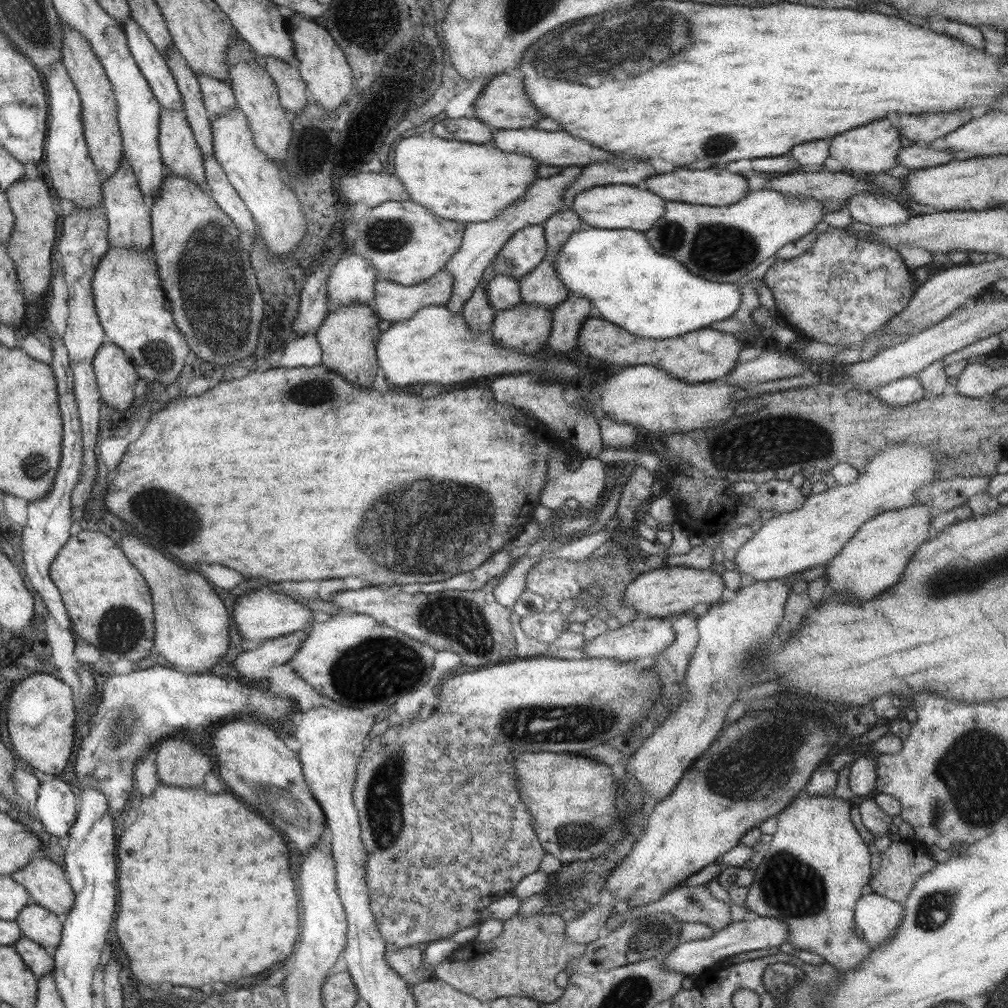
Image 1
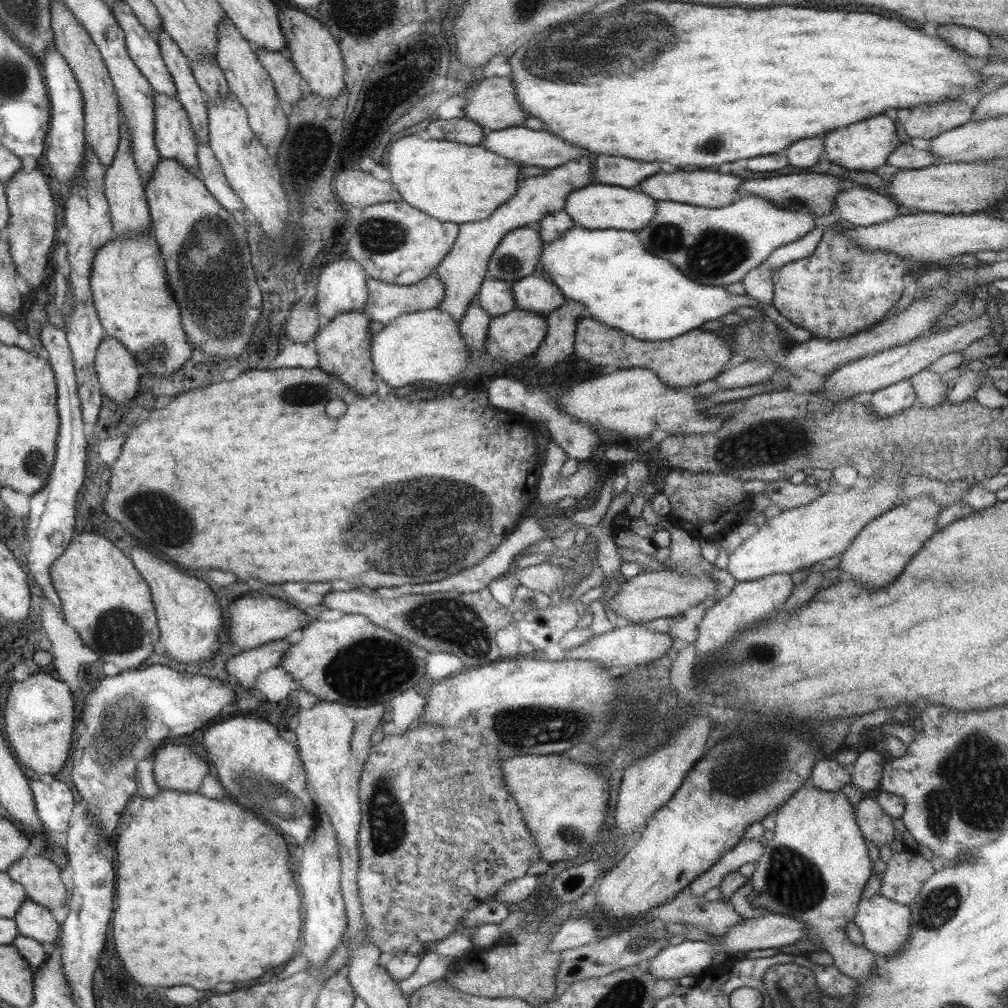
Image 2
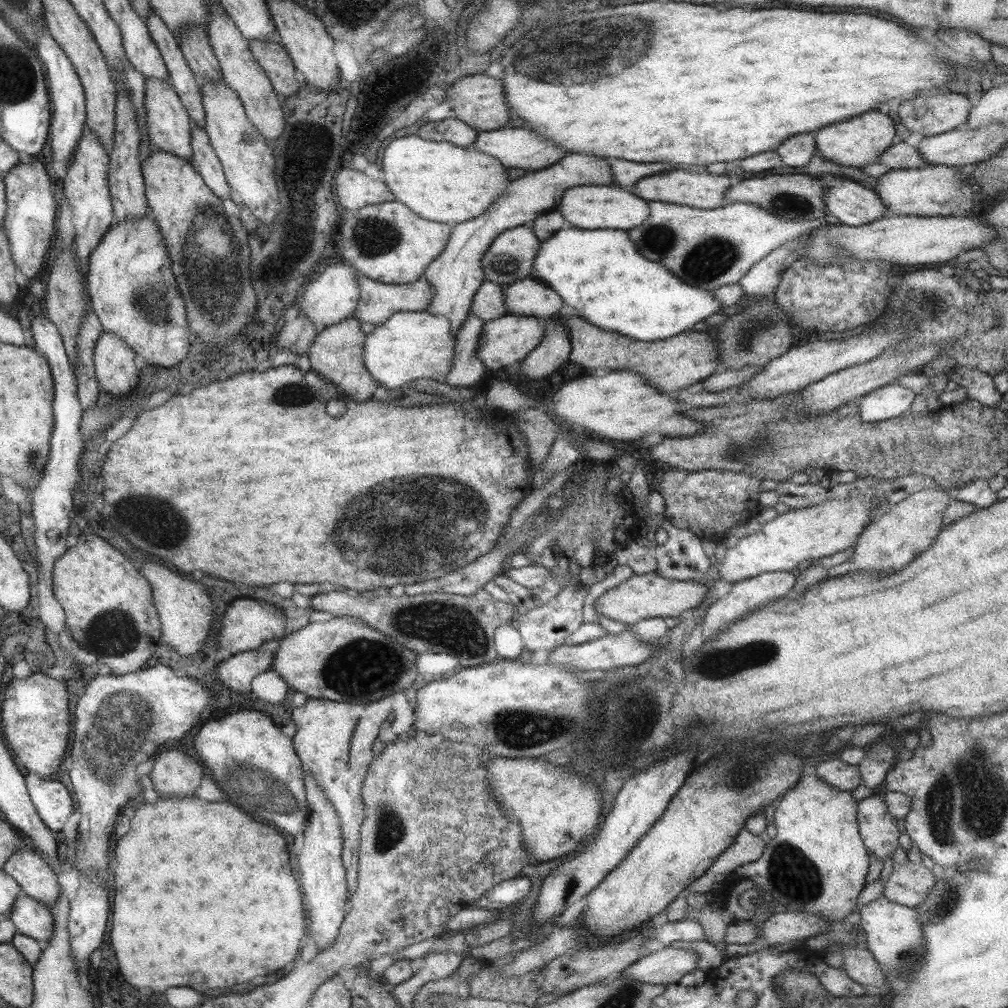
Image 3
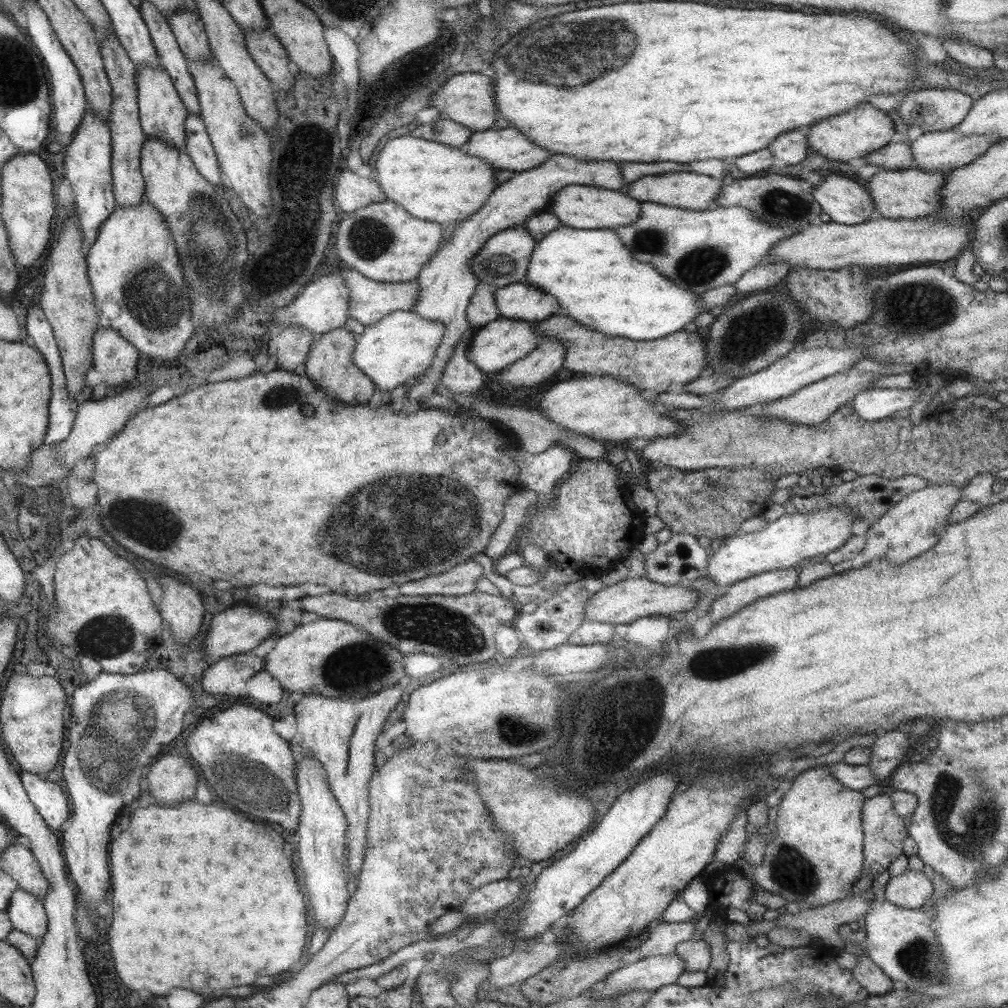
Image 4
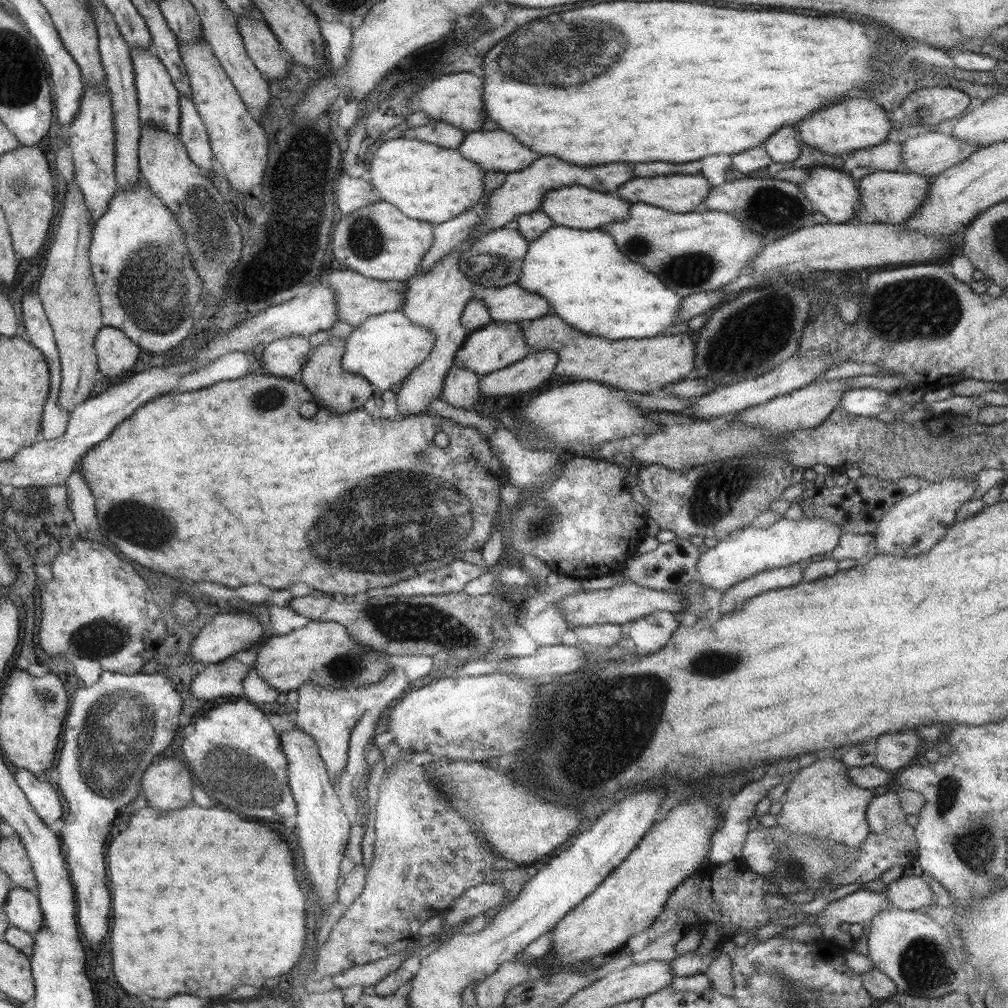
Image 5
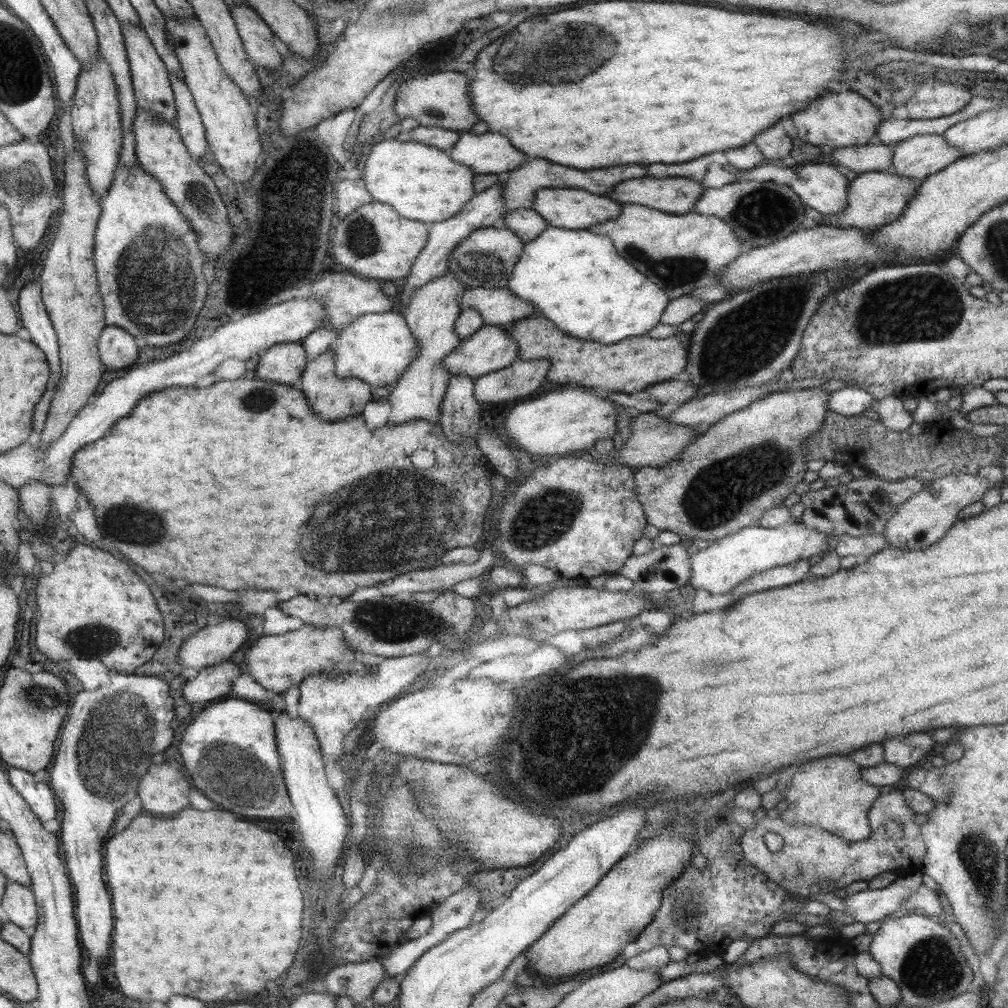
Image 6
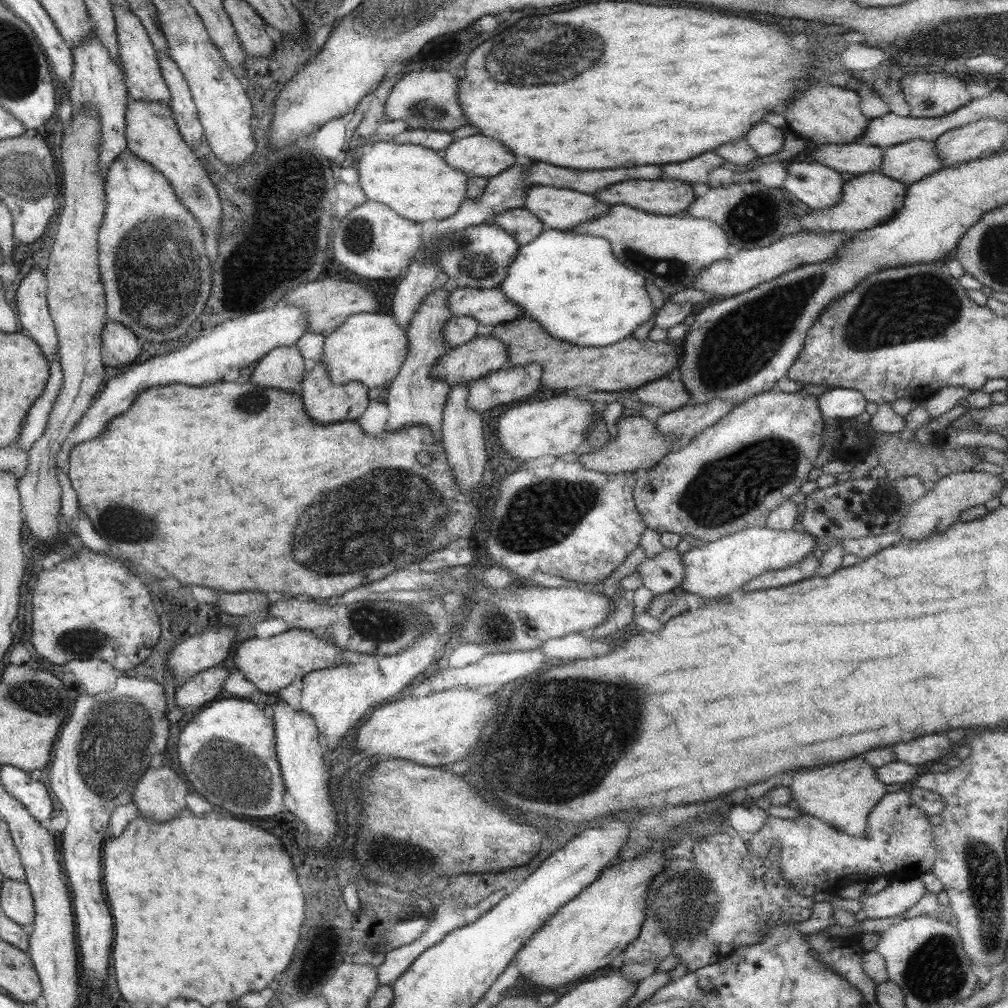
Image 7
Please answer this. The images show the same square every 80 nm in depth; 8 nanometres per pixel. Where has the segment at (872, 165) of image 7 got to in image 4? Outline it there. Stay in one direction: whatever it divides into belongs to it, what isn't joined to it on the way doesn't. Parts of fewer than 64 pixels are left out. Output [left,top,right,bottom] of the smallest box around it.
[862,142,915,170]

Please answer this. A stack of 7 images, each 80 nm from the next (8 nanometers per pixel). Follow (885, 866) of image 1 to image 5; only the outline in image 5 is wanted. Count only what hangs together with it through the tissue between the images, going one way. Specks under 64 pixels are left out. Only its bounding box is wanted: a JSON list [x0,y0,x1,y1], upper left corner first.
[886,875,935,911]

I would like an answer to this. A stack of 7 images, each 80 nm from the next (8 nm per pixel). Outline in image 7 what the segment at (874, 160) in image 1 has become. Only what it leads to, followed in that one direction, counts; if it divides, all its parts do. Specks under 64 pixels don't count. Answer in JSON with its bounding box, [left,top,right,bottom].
[781,82,871,146]

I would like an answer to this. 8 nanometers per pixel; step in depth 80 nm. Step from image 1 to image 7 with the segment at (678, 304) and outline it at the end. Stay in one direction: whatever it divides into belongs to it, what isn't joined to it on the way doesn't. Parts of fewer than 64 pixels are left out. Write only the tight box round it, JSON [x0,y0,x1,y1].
[499,228,653,346]

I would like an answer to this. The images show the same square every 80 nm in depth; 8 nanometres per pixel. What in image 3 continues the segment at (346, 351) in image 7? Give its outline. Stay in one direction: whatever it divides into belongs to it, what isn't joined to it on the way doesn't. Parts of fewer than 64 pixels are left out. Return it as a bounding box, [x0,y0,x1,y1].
[361,310,454,389]

